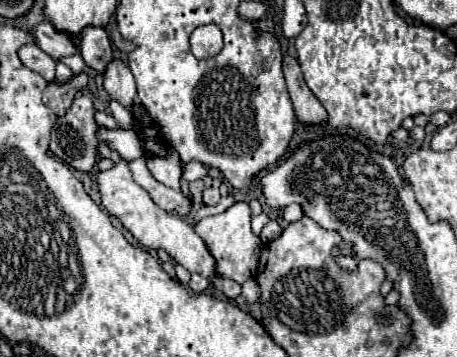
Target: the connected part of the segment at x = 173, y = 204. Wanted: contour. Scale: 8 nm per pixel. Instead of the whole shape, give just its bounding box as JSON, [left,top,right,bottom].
[128,158,190,216]

